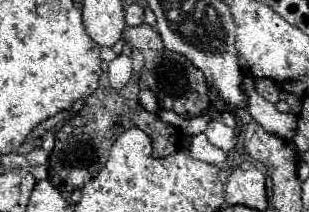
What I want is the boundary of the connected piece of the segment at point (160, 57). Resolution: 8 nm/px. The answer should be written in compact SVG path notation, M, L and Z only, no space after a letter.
M148 24L126 26L124 28L124 40L132 48L136 48L136 50L140 50L144 54L146 62L144 62L144 72L142 72L138 84L140 84L140 88L148 88L148 90L152 90L156 94L156 100L158 100L158 108L160 110L176 112L182 118L202 116L208 110L210 98L208 98L208 82L206 82L206 76L200 70L194 70L192 64L190 64L190 60L186 60L186 56L166 50L162 46L162 40L160 40L158 32L152 26L148 26Z

